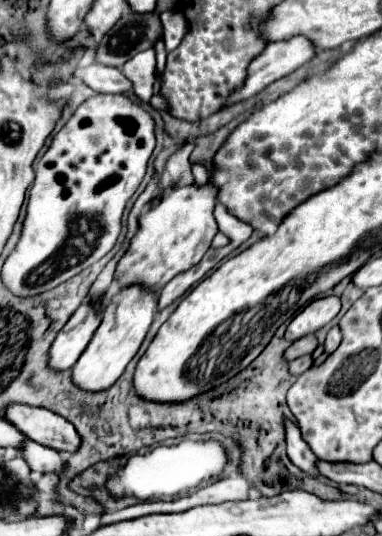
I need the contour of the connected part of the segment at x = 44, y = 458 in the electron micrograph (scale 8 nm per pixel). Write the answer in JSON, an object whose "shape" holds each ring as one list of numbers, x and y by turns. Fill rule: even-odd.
{"shape":[[24,440,24,446,20,446,18,456,26,460,28,468,34,474,44,474,44,472,60,472,64,468,64,462,60,454,48,446,40,446,32,440]]}

